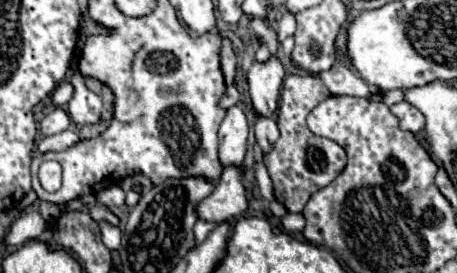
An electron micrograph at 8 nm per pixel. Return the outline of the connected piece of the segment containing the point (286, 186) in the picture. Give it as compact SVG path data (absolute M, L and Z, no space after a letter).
M318 75L284 77L280 99L278 99L278 117L276 117L276 123L280 129L280 139L272 147L272 153L264 155L264 165L274 181L276 201L280 201L290 213L302 213L308 197L314 191L332 183L346 167L344 149L330 139L314 135L306 127L306 115L326 97L330 97L330 91L320 81Z

